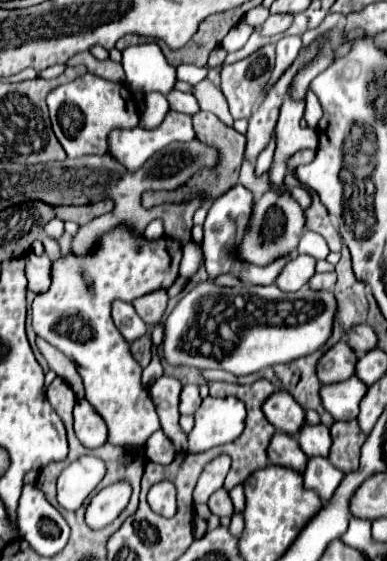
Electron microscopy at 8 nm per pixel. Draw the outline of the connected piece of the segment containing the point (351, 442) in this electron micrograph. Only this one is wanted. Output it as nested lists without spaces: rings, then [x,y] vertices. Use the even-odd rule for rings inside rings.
[[[334,421],[330,427],[332,447],[328,461],[342,473],[356,471],[360,459],[360,447],[366,441],[366,435],[360,431],[360,425],[354,421]]]

